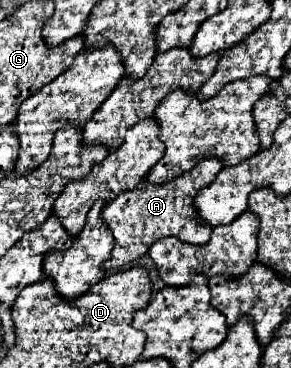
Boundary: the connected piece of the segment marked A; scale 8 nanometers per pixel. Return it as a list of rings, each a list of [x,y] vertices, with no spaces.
[[[206,158],[206,160],[200,160],[190,172],[166,184],[150,184],[144,178],[142,184],[138,184],[138,188],[130,192],[120,192],[118,198],[108,202],[102,210],[102,218],[114,234],[114,250],[102,266],[106,270],[122,268],[134,262],[136,258],[140,258],[142,254],[146,254],[148,248],[164,236],[176,236],[188,244],[206,244],[210,240],[212,226],[206,224],[206,220],[202,220],[200,214],[196,212],[194,196],[200,188],[208,186],[222,168],[224,168],[222,160]]]

